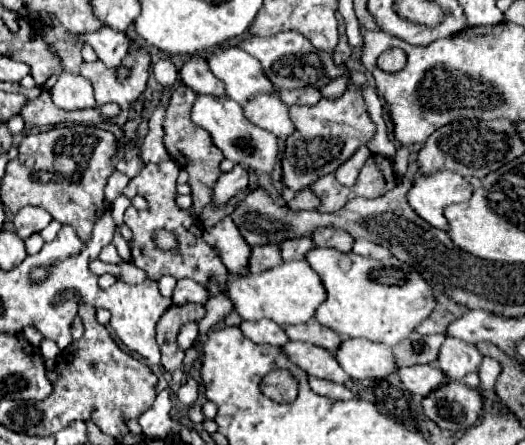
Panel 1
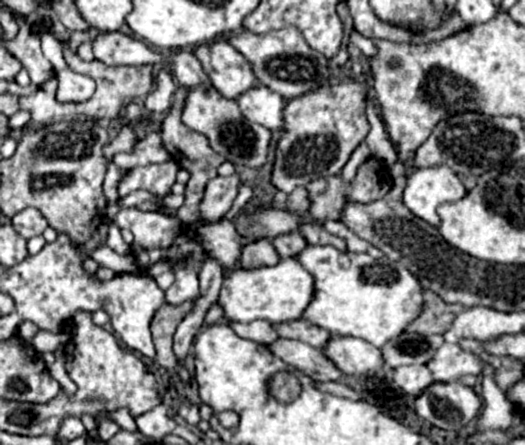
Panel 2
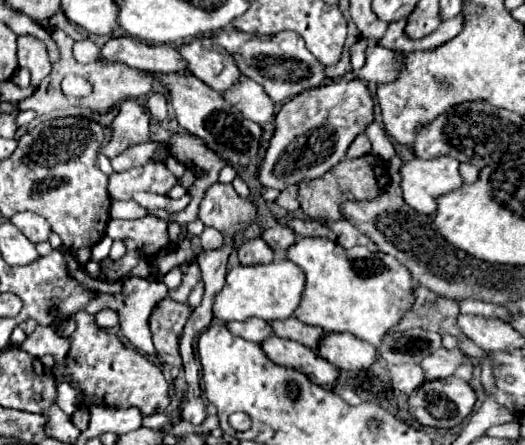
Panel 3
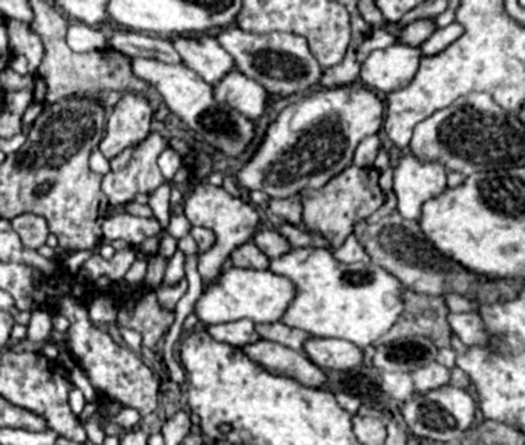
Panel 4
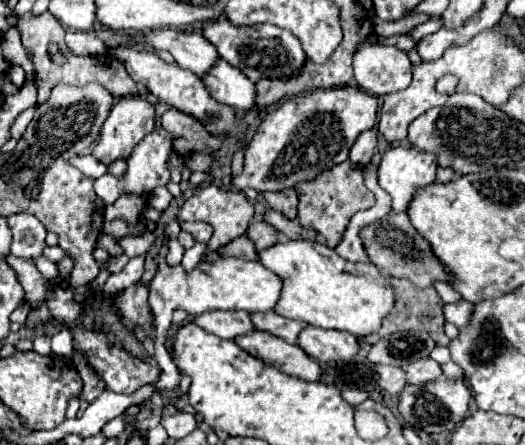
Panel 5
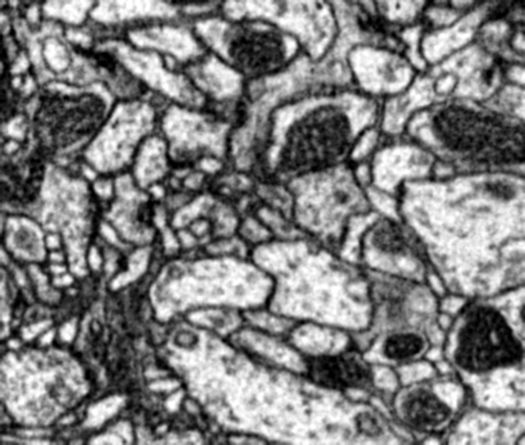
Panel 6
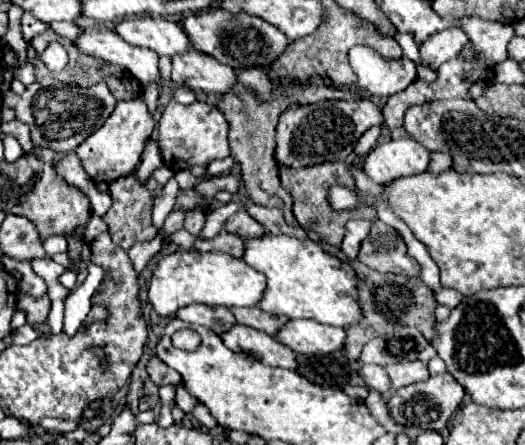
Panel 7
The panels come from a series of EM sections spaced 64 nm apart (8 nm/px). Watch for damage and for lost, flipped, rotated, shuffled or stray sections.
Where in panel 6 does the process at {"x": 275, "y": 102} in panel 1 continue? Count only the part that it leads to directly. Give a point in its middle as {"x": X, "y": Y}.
{"x": 222, "y": 83}

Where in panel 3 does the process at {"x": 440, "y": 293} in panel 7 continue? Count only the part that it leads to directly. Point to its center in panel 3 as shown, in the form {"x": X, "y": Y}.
{"x": 490, "y": 335}

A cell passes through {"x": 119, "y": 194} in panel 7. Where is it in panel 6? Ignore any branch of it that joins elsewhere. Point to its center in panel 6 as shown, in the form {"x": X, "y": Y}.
{"x": 131, "y": 211}

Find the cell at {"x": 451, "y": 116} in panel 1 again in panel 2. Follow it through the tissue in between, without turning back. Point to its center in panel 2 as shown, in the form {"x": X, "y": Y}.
{"x": 495, "y": 68}

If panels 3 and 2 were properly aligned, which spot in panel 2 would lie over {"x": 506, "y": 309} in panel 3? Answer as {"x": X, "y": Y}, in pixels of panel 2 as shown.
{"x": 507, "y": 313}

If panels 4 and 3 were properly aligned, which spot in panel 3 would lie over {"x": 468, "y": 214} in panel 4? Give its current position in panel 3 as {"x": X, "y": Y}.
{"x": 475, "y": 207}

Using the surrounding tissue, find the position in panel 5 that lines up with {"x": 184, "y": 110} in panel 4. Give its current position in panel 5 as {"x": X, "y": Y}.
{"x": 186, "y": 110}

